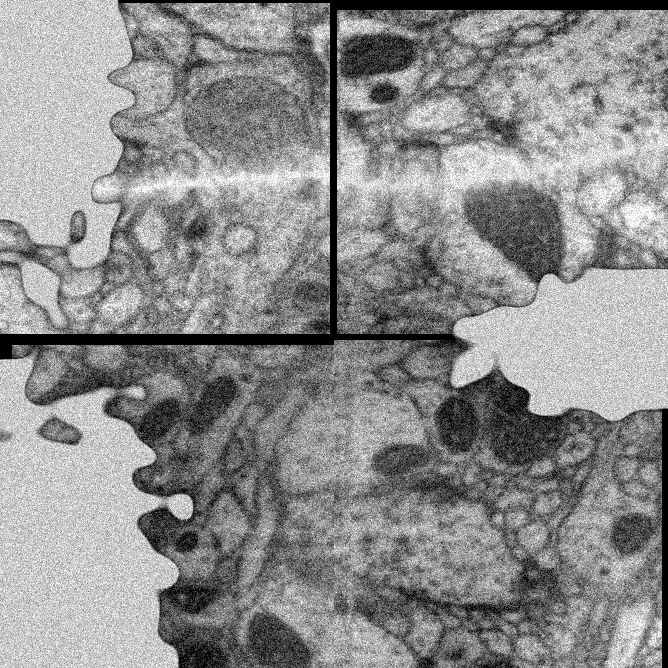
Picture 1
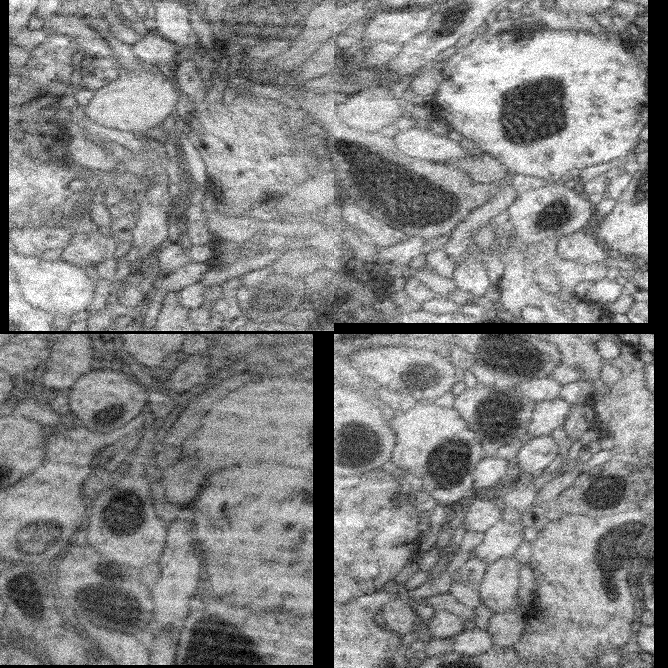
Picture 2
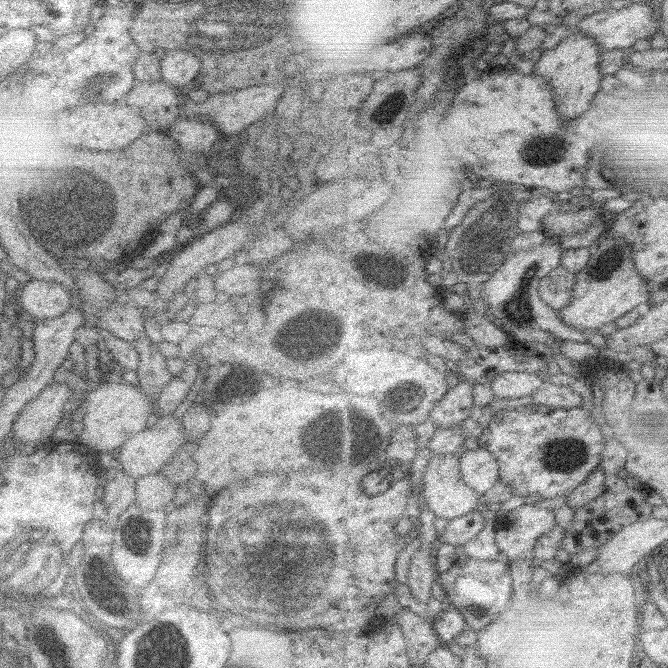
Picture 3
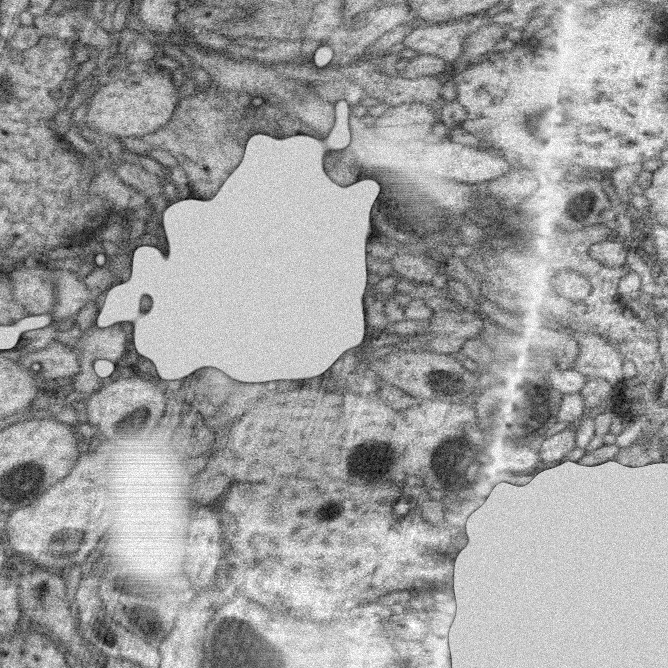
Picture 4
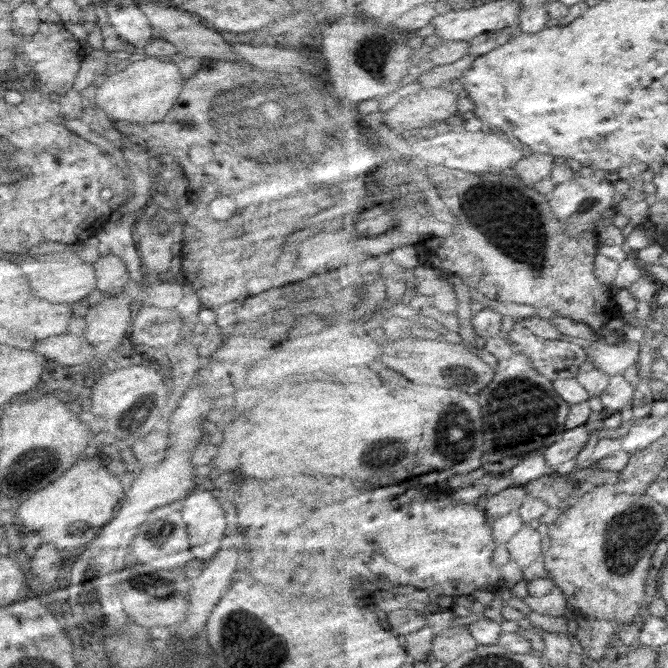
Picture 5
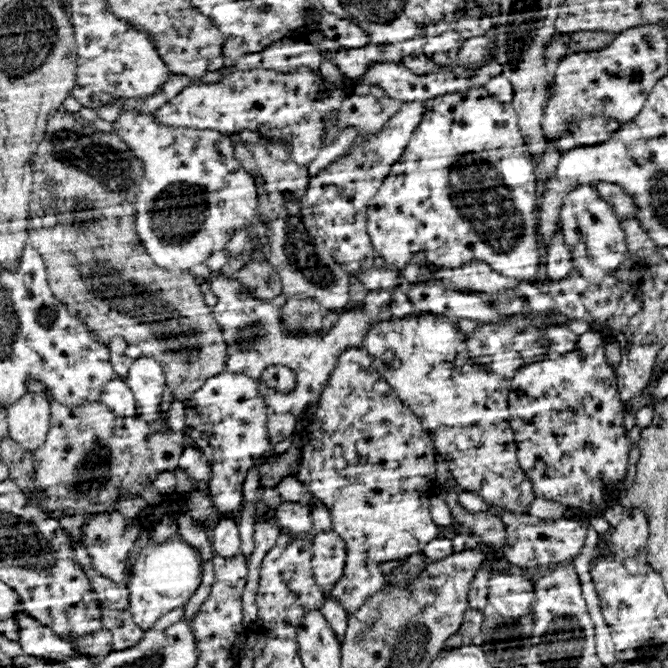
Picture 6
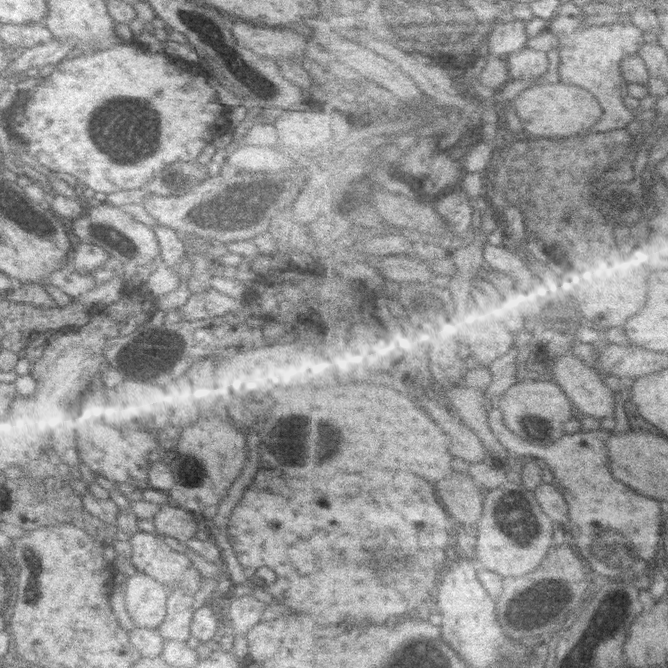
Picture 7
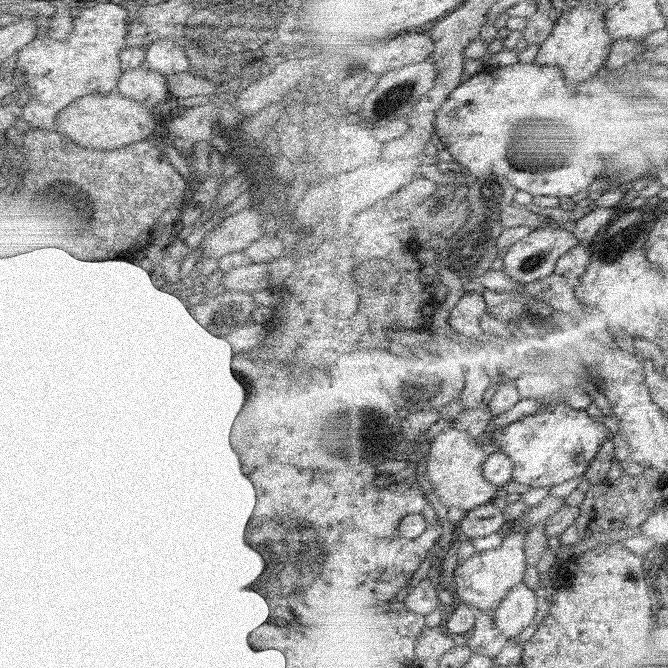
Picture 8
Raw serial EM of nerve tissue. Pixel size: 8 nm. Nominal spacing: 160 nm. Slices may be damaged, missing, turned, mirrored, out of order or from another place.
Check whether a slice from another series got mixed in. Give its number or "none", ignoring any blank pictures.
6

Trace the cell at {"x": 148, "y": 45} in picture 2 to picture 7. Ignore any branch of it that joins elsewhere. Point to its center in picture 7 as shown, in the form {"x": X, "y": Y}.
{"x": 528, "y": 64}

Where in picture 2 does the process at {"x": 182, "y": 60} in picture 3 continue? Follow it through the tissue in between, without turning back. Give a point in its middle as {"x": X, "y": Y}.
{"x": 172, "y": 23}

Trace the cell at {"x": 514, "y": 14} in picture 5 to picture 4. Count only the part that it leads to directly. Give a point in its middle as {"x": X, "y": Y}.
{"x": 445, "y": 40}

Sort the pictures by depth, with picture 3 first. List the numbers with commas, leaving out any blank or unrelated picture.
3, 8, 7, 2, 4, 5, 1

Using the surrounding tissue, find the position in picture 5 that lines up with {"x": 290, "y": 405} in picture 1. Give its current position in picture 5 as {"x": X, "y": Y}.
{"x": 268, "y": 395}

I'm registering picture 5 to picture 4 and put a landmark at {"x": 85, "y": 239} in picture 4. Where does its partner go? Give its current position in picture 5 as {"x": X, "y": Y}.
{"x": 87, "y": 231}

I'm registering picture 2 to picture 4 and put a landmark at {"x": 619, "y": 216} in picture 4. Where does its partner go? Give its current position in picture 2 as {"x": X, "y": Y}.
{"x": 598, "y": 212}

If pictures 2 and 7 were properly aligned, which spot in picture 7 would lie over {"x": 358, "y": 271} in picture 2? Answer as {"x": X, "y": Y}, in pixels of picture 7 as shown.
{"x": 298, "y": 281}

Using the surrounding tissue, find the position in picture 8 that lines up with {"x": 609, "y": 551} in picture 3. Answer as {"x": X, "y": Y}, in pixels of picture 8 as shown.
{"x": 617, "y": 548}

